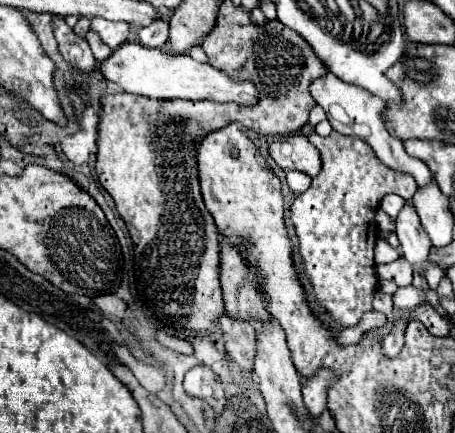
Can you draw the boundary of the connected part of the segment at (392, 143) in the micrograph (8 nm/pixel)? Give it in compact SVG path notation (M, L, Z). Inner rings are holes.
M326 73L324 77L312 81L310 91L312 91L316 103L318 103L320 107L324 107L332 129L336 129L336 131L340 131L340 133L344 133L344 135L354 135L354 137L366 141L366 143L374 149L376 157L378 157L386 167L390 167L390 169L394 169L394 171L400 171L400 173L412 175L412 177L416 179L416 183L418 183L420 189L424 189L424 187L428 187L428 185L432 183L432 173L430 173L430 169L428 169L422 161L410 157L410 155L406 153L404 145L400 143L400 139L396 139L396 137L392 135L392 131L388 131L386 121L384 121L384 115L382 115L386 103L382 103L382 99L376 99L374 95L368 95L368 91L364 91L364 89L360 89L360 87L352 87L350 83L344 83L344 81L336 79L332 73Z

